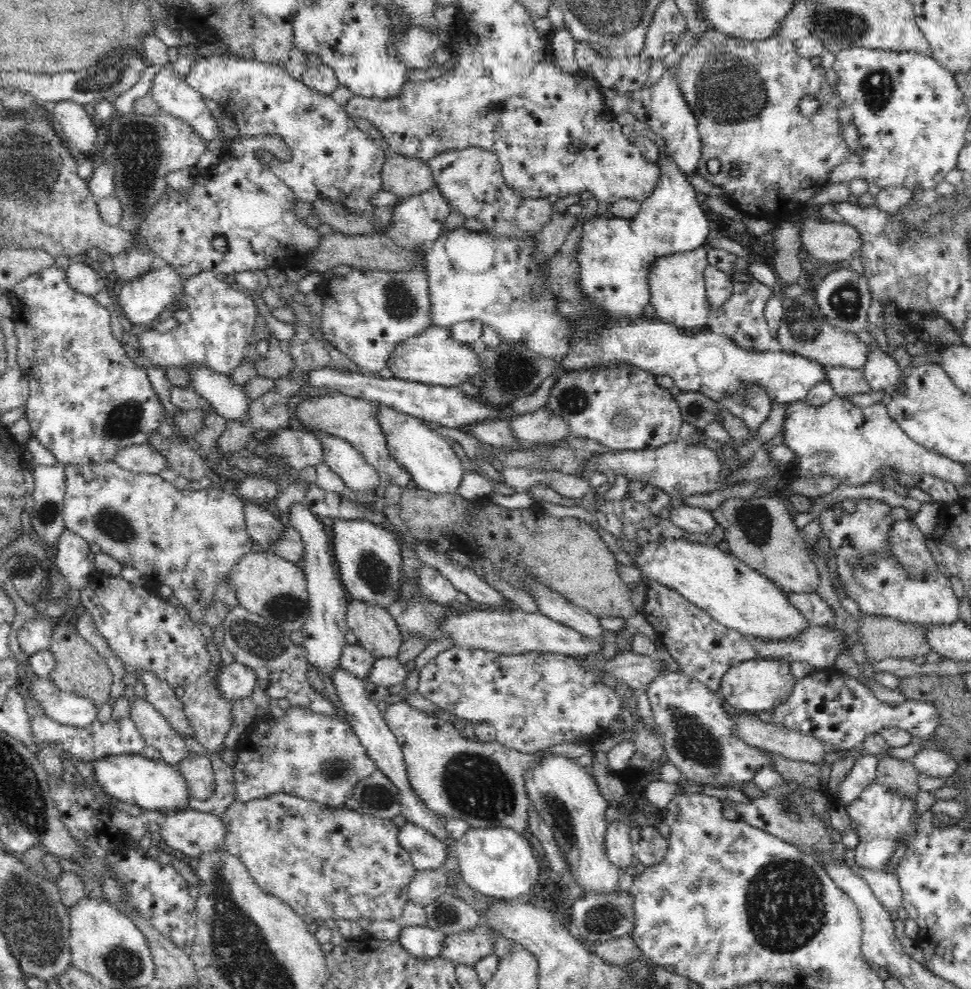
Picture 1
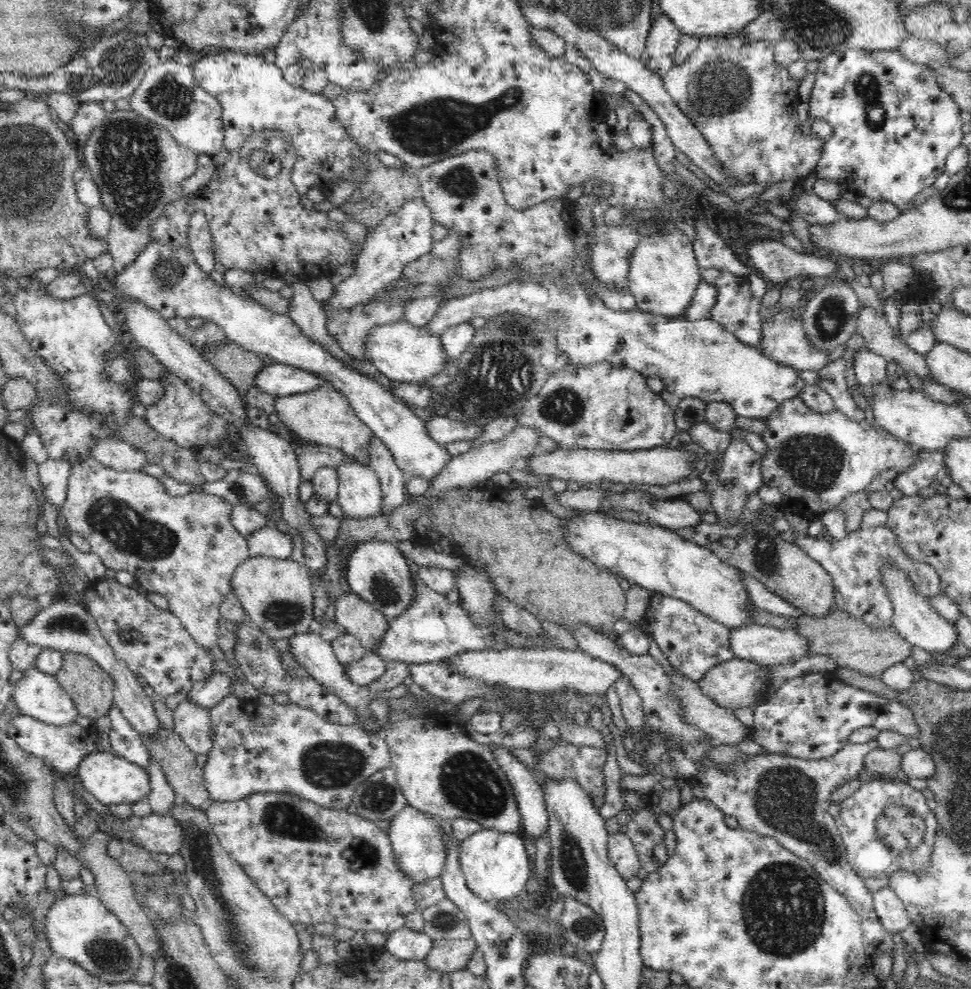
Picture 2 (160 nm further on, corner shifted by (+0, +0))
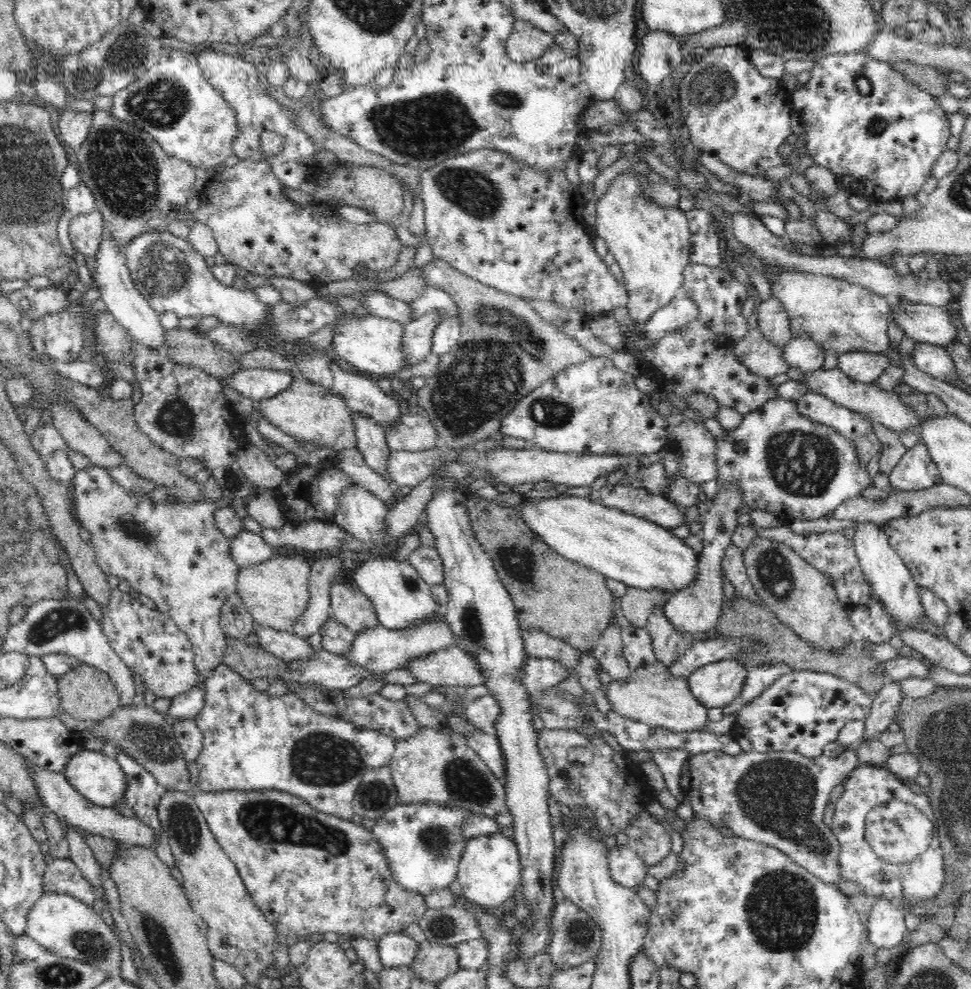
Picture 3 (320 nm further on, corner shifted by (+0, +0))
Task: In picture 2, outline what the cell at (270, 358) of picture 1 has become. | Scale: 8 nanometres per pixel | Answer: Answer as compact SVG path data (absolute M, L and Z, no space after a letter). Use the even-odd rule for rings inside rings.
M226 341L215 351L208 349L200 353L222 377L232 383L241 399L247 402L246 392L255 386L254 381L258 372L266 366L262 362L262 356L242 348L234 341Z

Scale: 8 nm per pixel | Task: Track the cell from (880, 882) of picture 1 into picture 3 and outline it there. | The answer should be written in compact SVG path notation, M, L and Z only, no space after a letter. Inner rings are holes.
M878 897L872 905L867 921L868 940L876 948L894 948L909 933L905 923L906 913L898 908L894 900Z

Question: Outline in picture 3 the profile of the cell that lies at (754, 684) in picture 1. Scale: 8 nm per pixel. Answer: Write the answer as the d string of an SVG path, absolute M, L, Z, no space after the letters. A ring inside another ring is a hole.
M724 659L697 668L687 681L698 703L706 709L724 708L740 696L747 672L739 660Z

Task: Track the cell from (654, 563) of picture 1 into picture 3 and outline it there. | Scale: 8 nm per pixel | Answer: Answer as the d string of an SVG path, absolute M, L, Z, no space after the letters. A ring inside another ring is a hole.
M563 494L554 498L546 498L538 502L524 498L520 502L519 515L526 526L533 530L546 544L558 554L576 562L590 570L602 574L605 578L614 579L624 585L642 590L658 588L667 593L667 598L677 592L686 590L698 578L699 555L691 549L683 539L676 537L672 530L658 526L645 518L626 514L618 509L611 509L602 504L592 502L588 497Z

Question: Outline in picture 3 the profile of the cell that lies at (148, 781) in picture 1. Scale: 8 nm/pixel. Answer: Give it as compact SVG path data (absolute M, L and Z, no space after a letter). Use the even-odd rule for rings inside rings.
M83 749L68 760L63 775L84 798L102 807L122 802L127 778L114 759L101 751Z

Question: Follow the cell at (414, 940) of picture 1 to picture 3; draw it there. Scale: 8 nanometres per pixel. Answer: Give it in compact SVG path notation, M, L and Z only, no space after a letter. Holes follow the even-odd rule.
M405 932L384 935L377 943L380 960L386 967L411 965L419 949L419 943Z

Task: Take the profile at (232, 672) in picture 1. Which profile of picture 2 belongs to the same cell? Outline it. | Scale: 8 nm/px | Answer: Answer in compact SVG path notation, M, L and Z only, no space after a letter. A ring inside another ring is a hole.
M216 671L208 678L199 680L187 692L187 700L206 709L212 709L216 704L228 698L233 693L230 675Z

